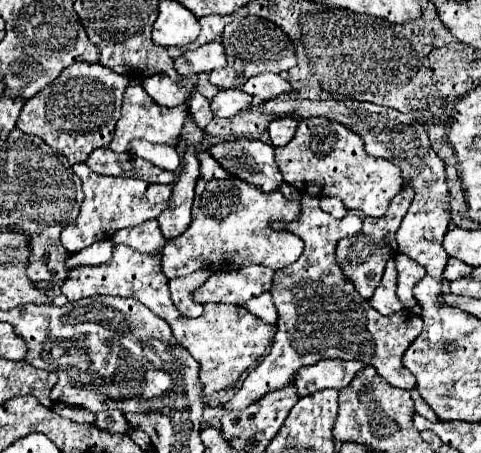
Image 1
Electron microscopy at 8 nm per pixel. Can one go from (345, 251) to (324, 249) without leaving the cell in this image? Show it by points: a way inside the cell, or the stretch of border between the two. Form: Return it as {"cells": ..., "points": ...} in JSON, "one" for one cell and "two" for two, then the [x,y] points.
{"cells":"two","points":[[360,216],[363,224],[362,229],[352,237],[342,238],[337,243],[335,249],[335,261],[338,263],[342,274],[352,281],[356,290]]}

